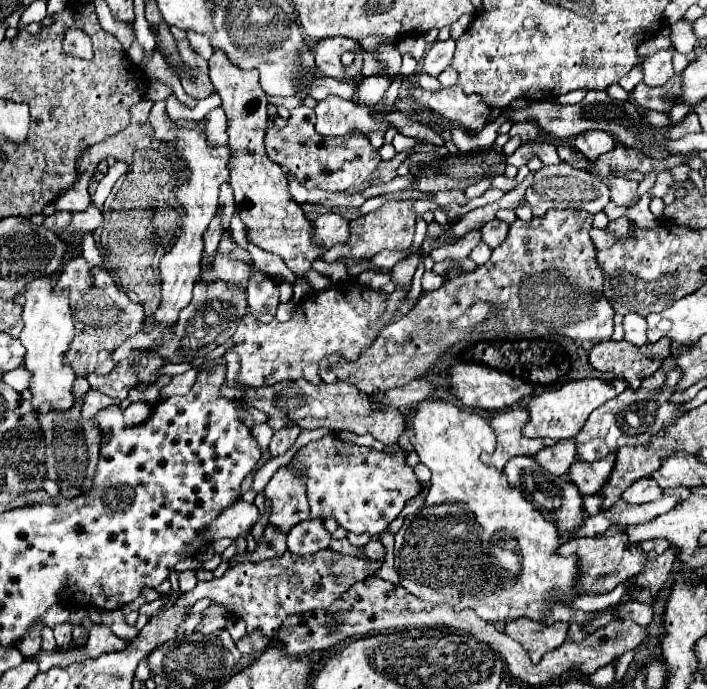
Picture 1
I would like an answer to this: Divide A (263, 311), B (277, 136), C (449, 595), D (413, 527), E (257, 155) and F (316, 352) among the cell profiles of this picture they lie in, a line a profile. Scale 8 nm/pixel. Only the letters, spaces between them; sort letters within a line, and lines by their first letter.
A
B
C D
E
F

